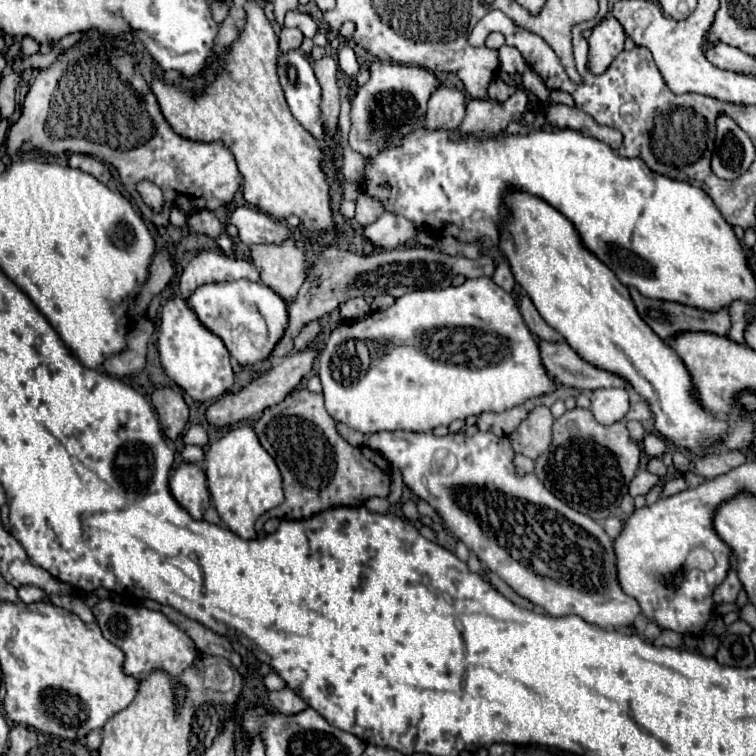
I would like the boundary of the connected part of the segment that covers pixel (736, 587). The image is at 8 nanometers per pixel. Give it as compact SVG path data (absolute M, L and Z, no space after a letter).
M730 570L726 580L712 594L712 598L714 598L716 604L732 604L732 602L736 602L740 588L742 588L742 584L740 584L740 578L738 578L736 570Z

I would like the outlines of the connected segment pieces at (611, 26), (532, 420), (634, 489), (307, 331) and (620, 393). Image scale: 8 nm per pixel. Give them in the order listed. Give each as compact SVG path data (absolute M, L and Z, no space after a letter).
M606 16L594 30L588 40L590 56L588 56L588 70L590 72L606 72L612 60L624 48L624 30L614 16Z
M534 406L528 410L528 416L520 422L520 426L508 436L512 450L528 458L538 458L542 448L546 450L552 442L552 424L554 416L550 410L546 406Z
M642 470L630 482L630 496L646 496L656 484L660 484L660 478L648 470Z
M310 322L310 324L306 324L304 328L302 328L302 332L296 336L296 340L294 340L294 350L296 352L302 352L304 348L310 348L310 344L318 338L322 334L322 326L320 326L320 322Z
M600 388L592 392L590 400L590 410L600 424L620 422L628 412L628 392L622 388Z

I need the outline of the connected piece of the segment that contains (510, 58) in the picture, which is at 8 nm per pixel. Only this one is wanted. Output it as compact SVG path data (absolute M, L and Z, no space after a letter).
M502 46L500 50L500 68L508 72L510 76L520 76L524 70L528 70L526 60L520 56L520 52L512 46Z

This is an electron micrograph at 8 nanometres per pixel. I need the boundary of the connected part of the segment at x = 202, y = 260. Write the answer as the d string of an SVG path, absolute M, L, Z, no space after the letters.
M200 252L182 272L180 276L180 292L182 298L188 300L198 286L228 282L228 280L260 280L260 272L250 260L234 258L218 252Z

